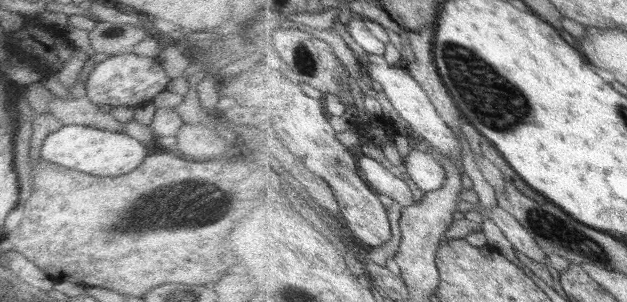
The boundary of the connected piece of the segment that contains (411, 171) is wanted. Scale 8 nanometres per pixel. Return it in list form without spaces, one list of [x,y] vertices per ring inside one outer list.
[[[412,149],[406,158],[406,170],[410,178],[426,193],[442,189],[448,181],[448,170],[444,164],[428,152]]]

